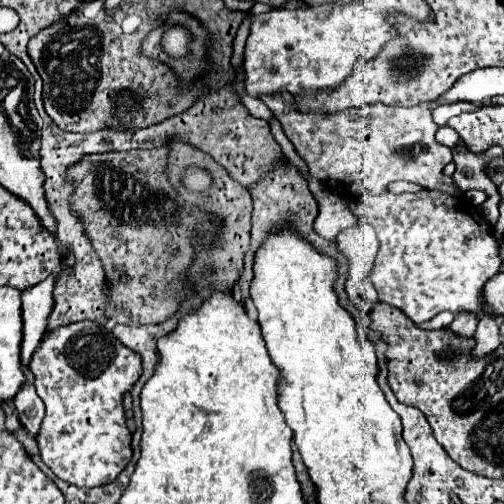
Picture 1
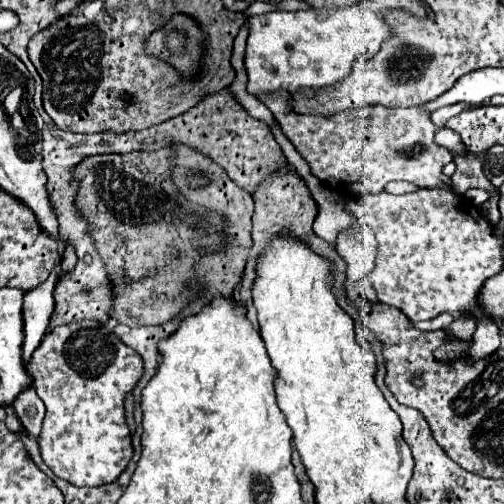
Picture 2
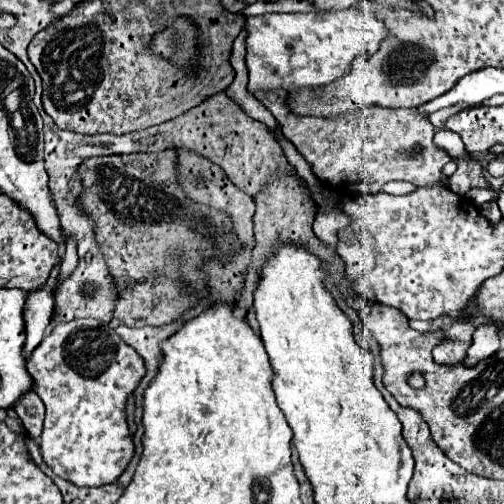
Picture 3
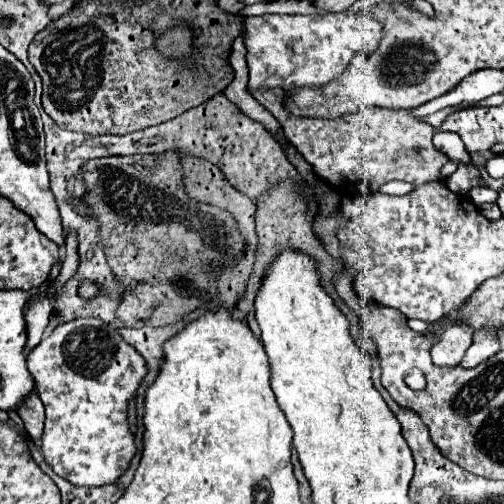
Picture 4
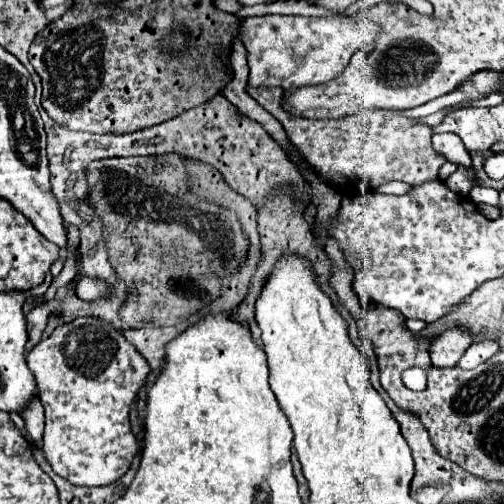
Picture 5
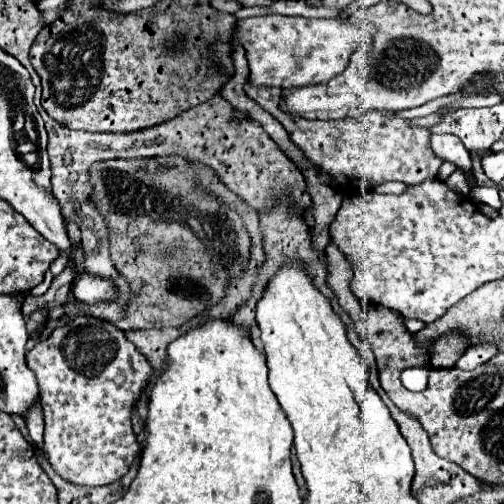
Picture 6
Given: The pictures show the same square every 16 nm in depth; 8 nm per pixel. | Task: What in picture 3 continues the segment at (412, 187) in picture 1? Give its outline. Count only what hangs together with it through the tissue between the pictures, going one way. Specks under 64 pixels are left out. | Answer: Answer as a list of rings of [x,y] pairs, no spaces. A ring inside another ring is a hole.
[[[391,181],[388,184],[384,185],[382,188],[382,192],[386,192],[388,194],[393,195],[404,195],[416,190],[416,186],[409,182],[404,181]]]

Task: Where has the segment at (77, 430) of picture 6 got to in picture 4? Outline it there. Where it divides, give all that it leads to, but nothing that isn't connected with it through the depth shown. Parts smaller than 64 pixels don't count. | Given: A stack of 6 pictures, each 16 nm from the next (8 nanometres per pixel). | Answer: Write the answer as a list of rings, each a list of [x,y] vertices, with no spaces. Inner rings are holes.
[[[76,318],[58,324],[26,360],[36,380],[36,394],[46,406],[40,448],[48,466],[74,486],[116,482],[136,454],[126,406],[146,376],[144,358],[110,324],[98,318]]]

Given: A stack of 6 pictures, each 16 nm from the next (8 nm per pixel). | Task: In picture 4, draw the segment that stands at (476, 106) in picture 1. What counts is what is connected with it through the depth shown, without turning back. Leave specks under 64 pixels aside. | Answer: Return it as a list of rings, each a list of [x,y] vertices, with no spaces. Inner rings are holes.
[[[460,104],[460,106],[450,106],[450,108],[442,108],[442,110],[438,110],[438,112],[434,112],[434,114],[430,114],[428,118],[426,118],[426,122],[430,122],[430,124],[434,124],[434,128],[438,128],[438,126],[442,126],[444,124],[444,120],[452,114],[452,112],[458,112],[458,110],[462,110],[464,106]]]

